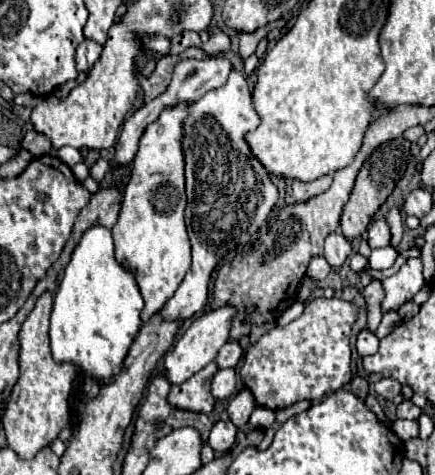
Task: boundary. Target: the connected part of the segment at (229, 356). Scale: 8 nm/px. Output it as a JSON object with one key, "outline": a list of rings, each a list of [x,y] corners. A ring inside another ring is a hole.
{"outline":[[[229,340],[229,342],[219,350],[219,354],[217,354],[215,362],[219,364],[219,368],[233,368],[233,366],[237,366],[237,362],[239,362],[241,354],[243,354],[241,346],[239,346],[237,342]]]}

